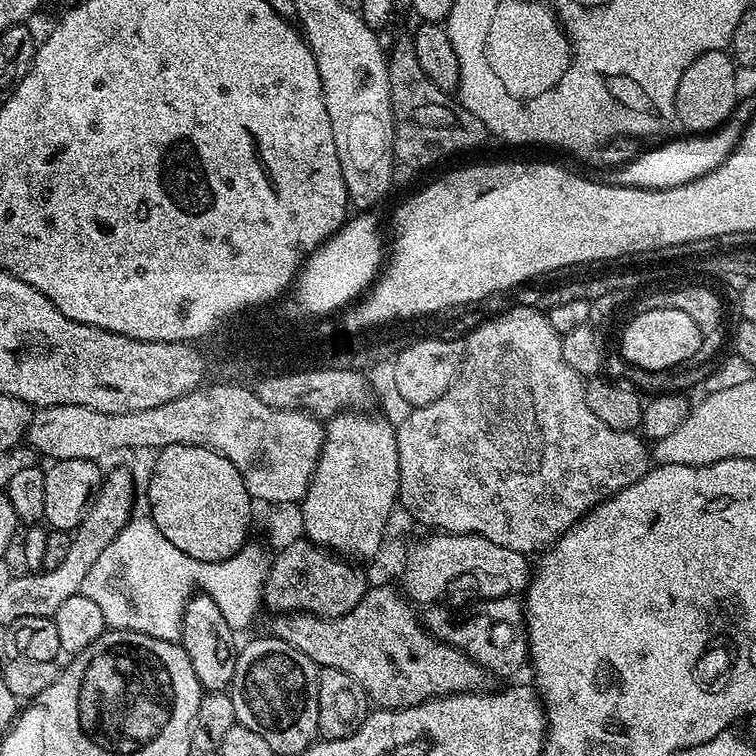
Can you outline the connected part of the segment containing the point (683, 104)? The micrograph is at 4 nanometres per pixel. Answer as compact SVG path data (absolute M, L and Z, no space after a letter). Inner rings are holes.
M727 51L703 52L682 74L676 91L675 119L692 134L708 134L720 128L732 115L738 101L736 94L737 65Z

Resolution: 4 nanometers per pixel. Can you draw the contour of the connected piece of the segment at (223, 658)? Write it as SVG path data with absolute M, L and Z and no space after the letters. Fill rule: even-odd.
M200 594L188 601L184 608L184 621L180 624L179 643L190 653L198 682L205 693L227 693L231 689L238 651L236 636L226 618L222 618L222 610L218 610L214 598Z

